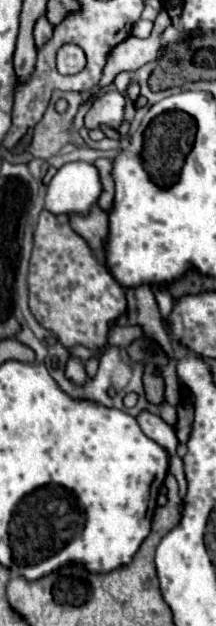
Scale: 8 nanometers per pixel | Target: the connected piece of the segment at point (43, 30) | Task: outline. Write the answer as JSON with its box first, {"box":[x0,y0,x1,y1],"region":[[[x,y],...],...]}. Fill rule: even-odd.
{"box":[34,17,54,47],"region":[[[46,17],[36,21],[36,27],[34,27],[34,39],[36,39],[36,45],[38,45],[38,47],[42,47],[42,45],[52,37],[52,29],[54,29],[54,25],[48,23]]]}

